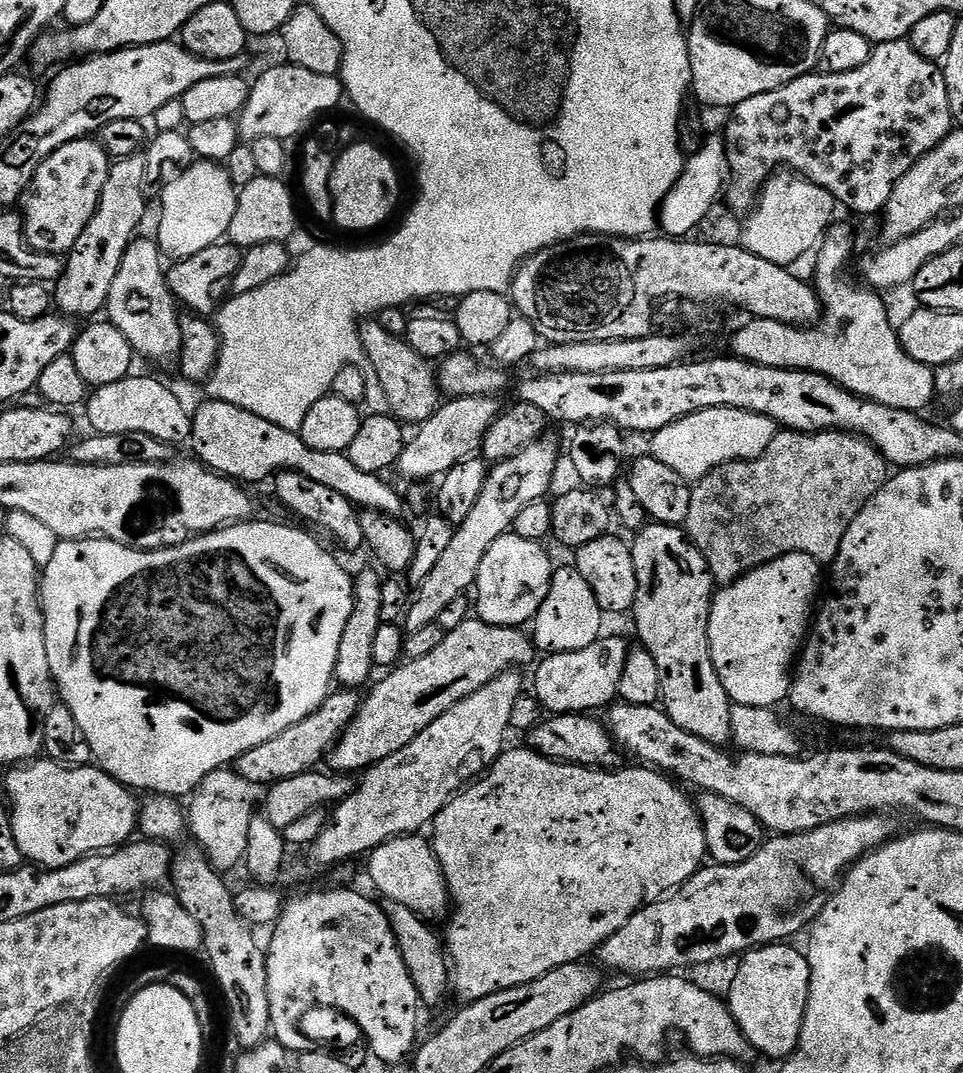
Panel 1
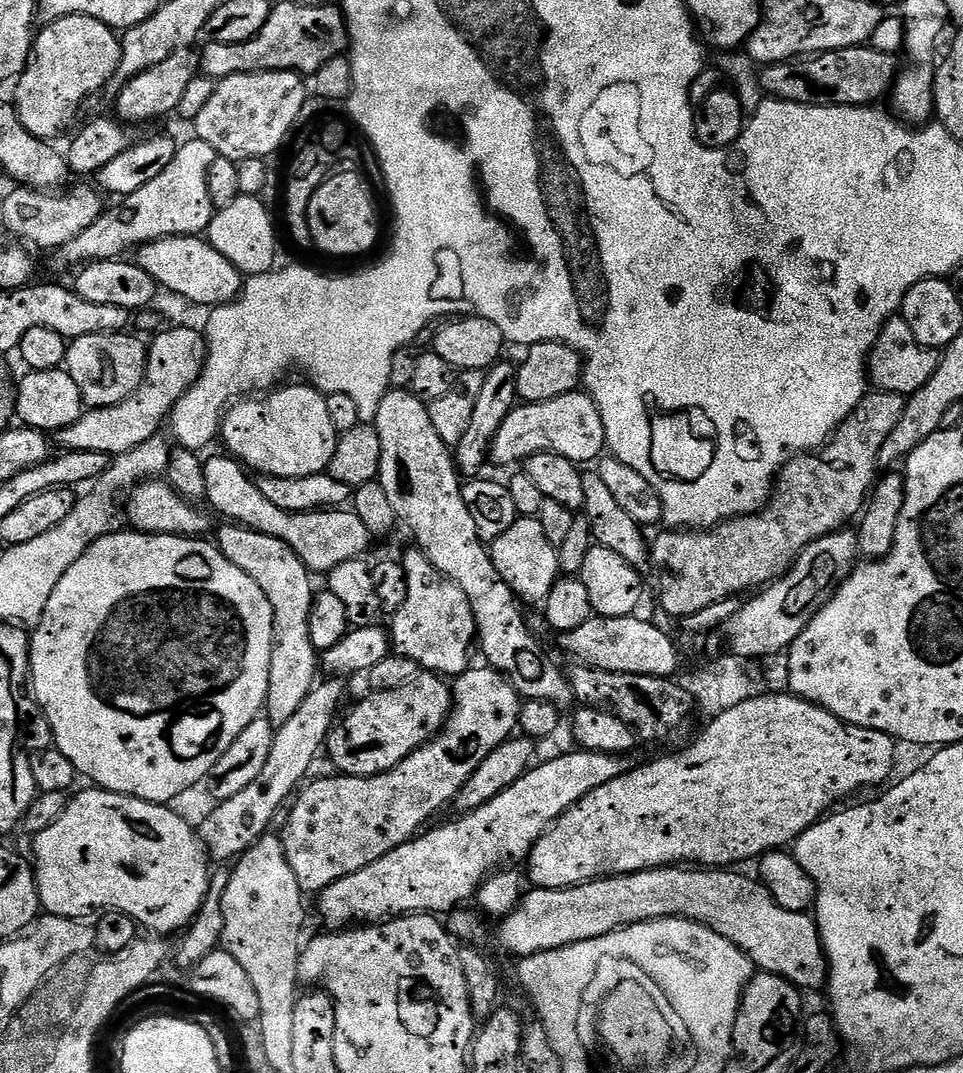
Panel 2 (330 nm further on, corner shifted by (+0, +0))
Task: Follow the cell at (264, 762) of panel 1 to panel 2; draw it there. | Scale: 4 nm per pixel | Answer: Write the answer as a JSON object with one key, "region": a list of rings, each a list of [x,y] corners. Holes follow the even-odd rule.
{"region":[[[420,674],[389,692],[373,691],[373,696],[366,697],[328,733],[326,756],[328,752],[336,763],[335,771],[345,776],[377,776],[398,766],[411,752],[427,744],[452,715],[454,692],[443,683],[447,684],[439,675]]]}

